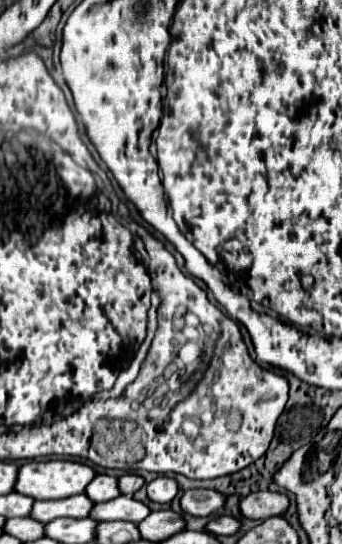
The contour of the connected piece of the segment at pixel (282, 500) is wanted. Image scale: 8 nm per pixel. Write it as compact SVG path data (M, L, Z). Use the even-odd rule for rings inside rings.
M270 490L252 492L240 500L242 514L246 518L252 518L252 520L266 520L270 516L286 514L288 506L290 506L290 500L286 494L270 492Z

